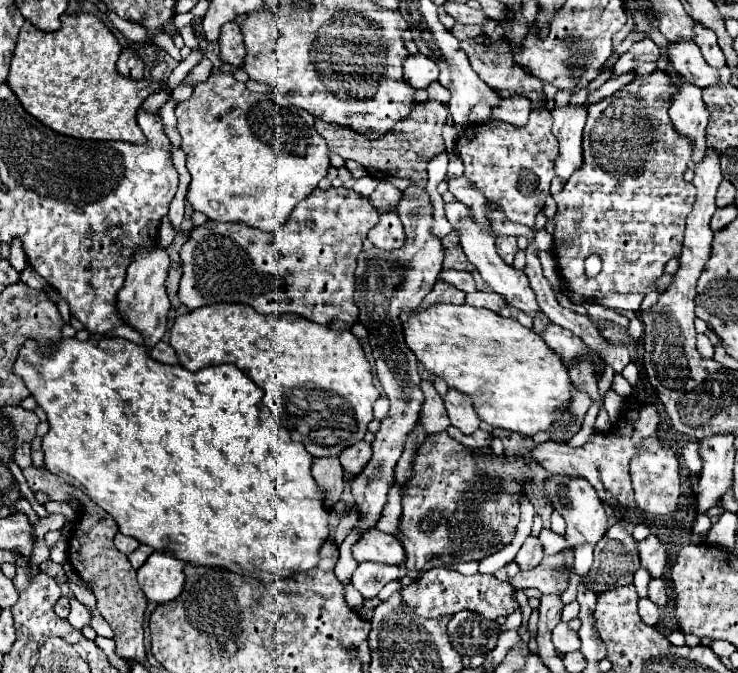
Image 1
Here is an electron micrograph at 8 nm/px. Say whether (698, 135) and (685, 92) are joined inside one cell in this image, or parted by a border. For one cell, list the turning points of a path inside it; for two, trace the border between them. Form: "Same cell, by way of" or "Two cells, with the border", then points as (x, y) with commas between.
Same cell, by way of (689, 127)

